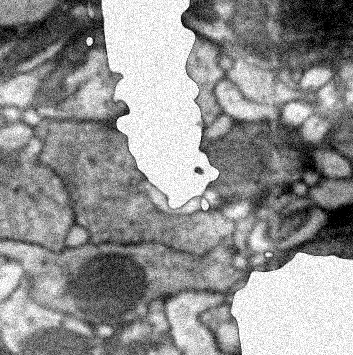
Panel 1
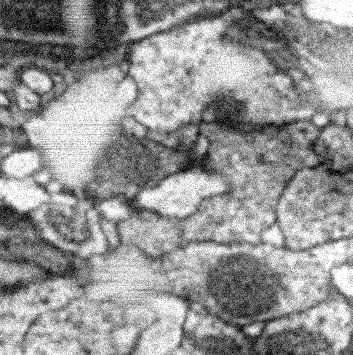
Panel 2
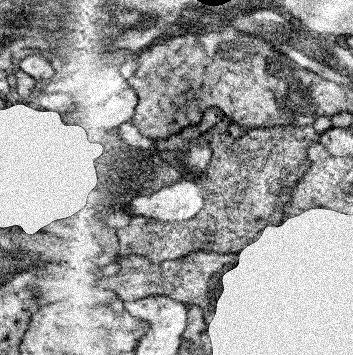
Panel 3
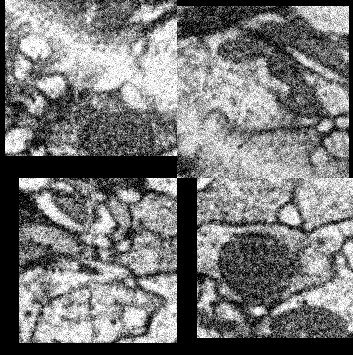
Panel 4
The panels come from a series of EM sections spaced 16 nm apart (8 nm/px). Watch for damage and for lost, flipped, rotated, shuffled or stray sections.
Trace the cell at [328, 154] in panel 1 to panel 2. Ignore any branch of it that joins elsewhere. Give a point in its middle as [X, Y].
[21, 164]

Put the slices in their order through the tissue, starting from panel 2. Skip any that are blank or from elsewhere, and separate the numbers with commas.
2, 1, 4, 3

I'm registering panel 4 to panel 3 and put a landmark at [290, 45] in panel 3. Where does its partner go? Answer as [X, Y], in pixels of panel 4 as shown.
[293, 46]

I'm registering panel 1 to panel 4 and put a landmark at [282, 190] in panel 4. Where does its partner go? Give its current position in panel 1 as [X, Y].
[83, 212]

